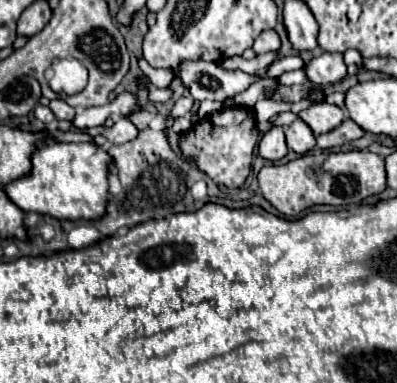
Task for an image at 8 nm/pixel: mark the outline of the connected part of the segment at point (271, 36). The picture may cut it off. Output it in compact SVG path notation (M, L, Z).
M266 30L256 38L252 48L254 48L256 54L264 54L264 52L270 52L270 50L280 50L280 44L282 42L280 42L278 32L276 30Z

